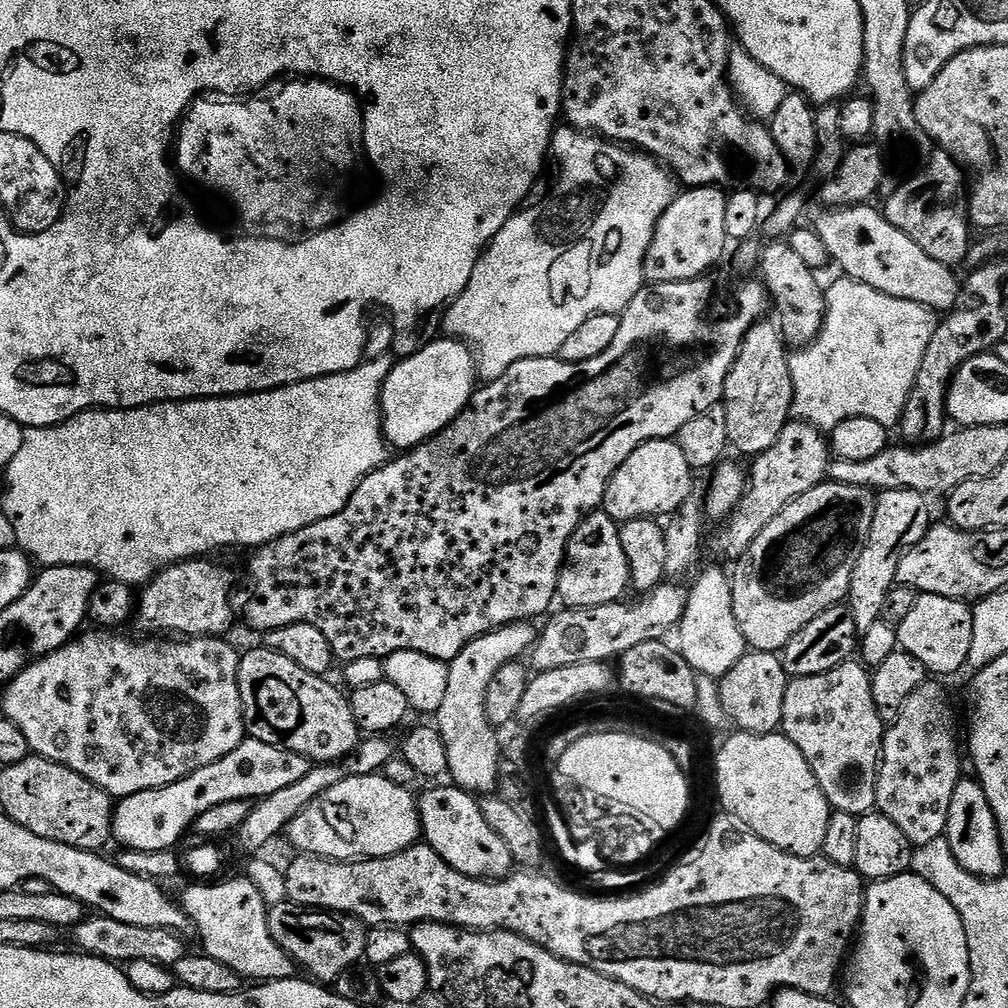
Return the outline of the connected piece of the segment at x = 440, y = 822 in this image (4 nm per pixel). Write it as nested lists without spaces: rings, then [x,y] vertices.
[[[432,788],[418,800],[420,827],[426,843],[454,870],[475,880],[503,880],[512,875],[514,861],[510,846],[490,830],[490,822],[482,818],[477,797],[463,788]]]

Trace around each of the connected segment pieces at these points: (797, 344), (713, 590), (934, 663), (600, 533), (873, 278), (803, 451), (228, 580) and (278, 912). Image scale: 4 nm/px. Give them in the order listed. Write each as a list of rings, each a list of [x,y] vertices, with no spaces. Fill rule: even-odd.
[[[772,242],[768,245],[769,248],[765,247],[759,258],[758,272],[768,290],[781,334],[793,349],[799,350],[813,344],[822,330],[824,315],[828,309],[826,292],[822,284],[820,288],[816,281],[817,273],[798,258],[788,242]]]
[[[708,568],[697,578],[696,585],[691,585],[686,610],[678,625],[679,632],[678,651],[701,676],[722,677],[743,658],[746,645],[742,630],[738,630],[738,622],[734,622],[732,581],[727,571],[724,573],[720,568]]]
[[[920,594],[917,595],[914,607],[910,609],[910,614],[896,628],[896,638],[899,647],[903,651],[914,654],[922,666],[926,666],[929,673],[940,676],[948,676],[951,672],[956,672],[961,667],[967,665],[968,655],[970,654],[970,642],[974,638],[974,618],[972,617],[972,608],[963,600],[954,598],[940,597],[938,594]]]
[[[597,510],[587,516],[574,530],[574,534],[568,543],[568,555],[564,567],[560,569],[560,581],[556,587],[558,600],[564,608],[589,608],[590,606],[602,606],[614,604],[621,599],[624,591],[629,591],[632,571],[628,569],[626,550],[622,550],[622,538],[620,537],[620,524],[611,520],[608,513]]]
[[[872,207],[834,208],[824,210],[817,218],[814,229],[826,244],[831,263],[837,264],[847,279],[874,286],[874,290],[882,290],[882,294],[913,300],[937,314],[953,311],[962,291],[961,281],[956,281],[957,273],[930,258],[914,238],[902,234],[898,226],[887,220],[879,207]]]
[[[798,419],[789,422],[782,434],[778,434],[778,442],[751,461],[748,488],[732,515],[723,521],[721,528],[724,529],[716,536],[717,550],[729,562],[739,560],[746,550],[750,550],[750,542],[754,542],[754,538],[758,538],[758,534],[762,534],[790,502],[825,483],[829,463],[829,437],[813,424]]]
[[[193,558],[185,560],[179,564],[167,565],[163,570],[156,573],[147,584],[143,585],[142,591],[138,596],[138,603],[136,606],[136,615],[134,617],[135,627],[140,627],[144,634],[171,634],[176,638],[195,638],[197,636],[218,636],[223,637],[224,632],[228,632],[232,628],[232,592],[228,587],[232,584],[232,576],[224,568],[219,568],[216,564],[211,564],[211,559],[208,558]]]
[[[291,902],[273,904],[268,909],[268,925],[270,934],[286,954],[296,961],[301,969],[304,968],[309,977],[316,982],[335,982],[339,980],[344,972],[353,971],[357,967],[356,963],[364,960],[366,950],[366,938],[368,928],[360,920],[355,920],[353,916],[343,916],[340,912],[325,912],[318,908],[303,908]]]

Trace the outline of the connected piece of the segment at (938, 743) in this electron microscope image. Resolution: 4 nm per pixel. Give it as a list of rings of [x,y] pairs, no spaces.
[[[932,683],[918,686],[910,694],[910,702],[887,725],[880,773],[876,776],[876,808],[895,822],[916,848],[947,833],[950,798],[954,798],[954,786],[962,778],[956,716],[943,686]]]

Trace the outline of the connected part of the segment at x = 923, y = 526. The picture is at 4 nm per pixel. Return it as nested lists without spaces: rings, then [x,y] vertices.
[[[890,490],[875,497],[870,538],[858,558],[858,566],[854,566],[846,601],[854,614],[857,629],[869,628],[881,620],[882,602],[886,602],[886,594],[890,594],[897,583],[899,563],[912,547],[922,542],[928,532],[930,520],[928,504],[924,500],[927,499],[921,493],[910,490]]]

